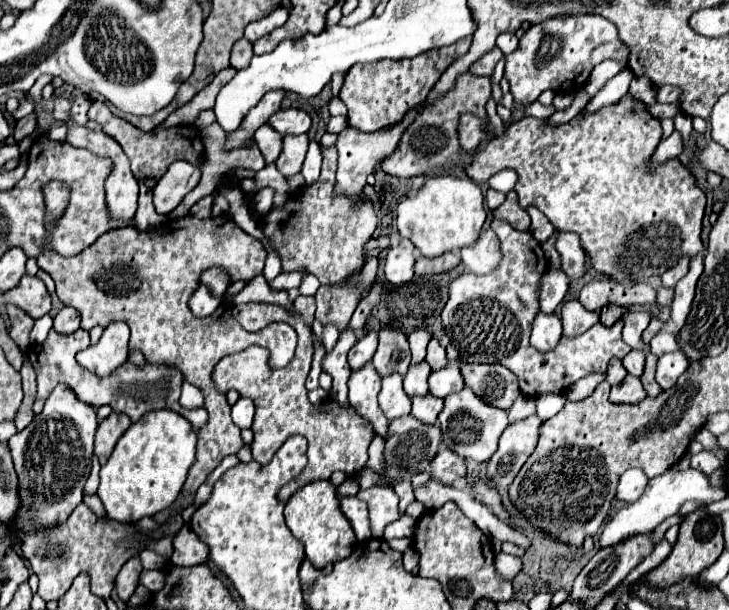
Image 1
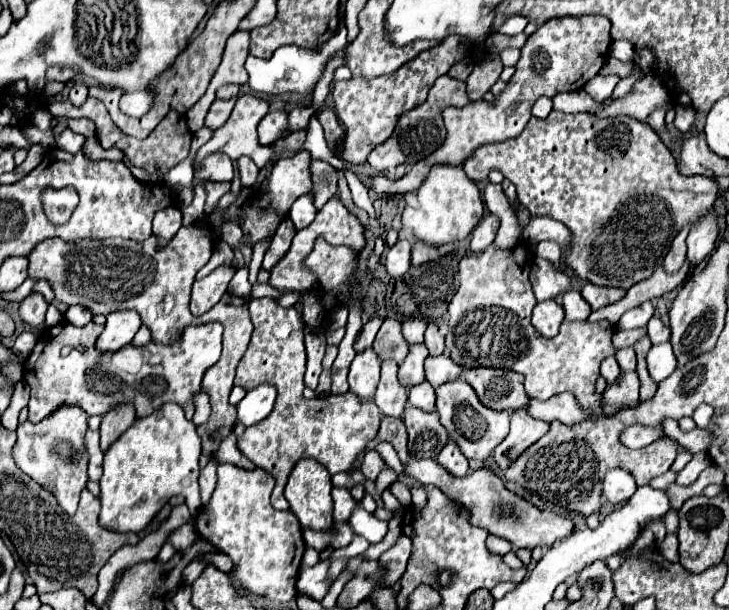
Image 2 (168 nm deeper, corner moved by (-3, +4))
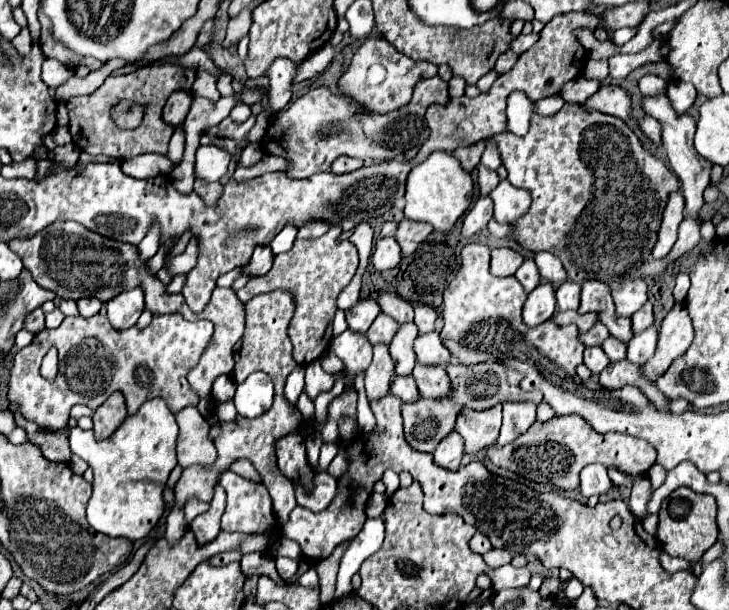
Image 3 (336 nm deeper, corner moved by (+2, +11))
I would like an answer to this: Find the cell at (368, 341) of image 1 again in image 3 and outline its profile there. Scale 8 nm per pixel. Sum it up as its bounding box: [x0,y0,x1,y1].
[344,298,380,334]

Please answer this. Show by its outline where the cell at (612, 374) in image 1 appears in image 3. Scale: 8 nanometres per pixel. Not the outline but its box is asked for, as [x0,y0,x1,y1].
[584,346,610,374]

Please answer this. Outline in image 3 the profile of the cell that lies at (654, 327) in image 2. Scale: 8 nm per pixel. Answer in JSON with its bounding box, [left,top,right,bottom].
[632,302,654,332]

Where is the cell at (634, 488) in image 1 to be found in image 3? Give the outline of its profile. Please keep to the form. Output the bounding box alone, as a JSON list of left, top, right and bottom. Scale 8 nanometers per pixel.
[578,464,612,498]

